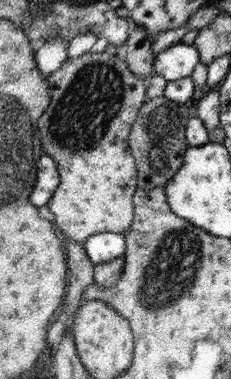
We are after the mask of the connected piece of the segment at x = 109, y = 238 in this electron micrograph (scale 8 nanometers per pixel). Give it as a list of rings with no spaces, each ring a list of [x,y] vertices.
[[[97,233],[84,243],[86,256],[94,264],[106,263],[125,256],[125,235],[122,233]]]

